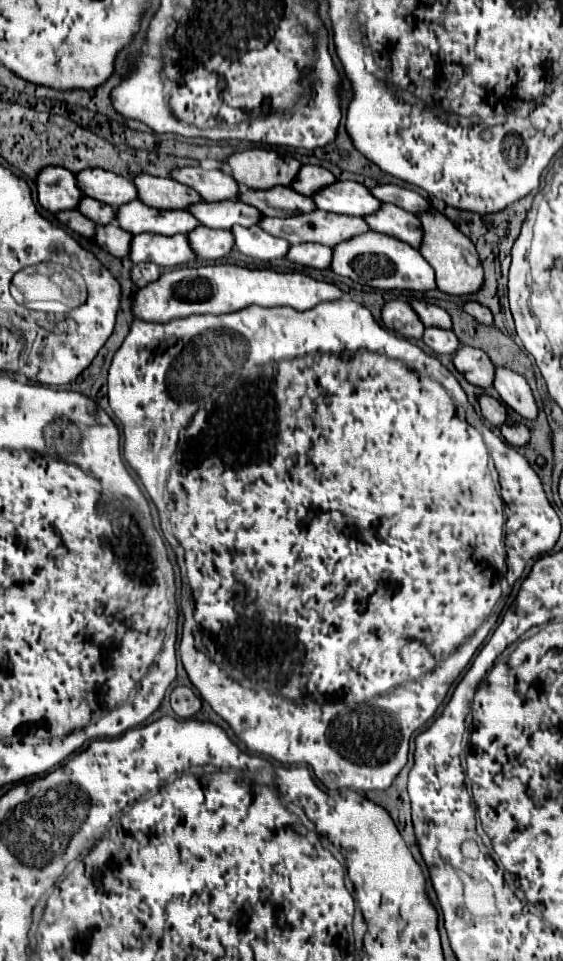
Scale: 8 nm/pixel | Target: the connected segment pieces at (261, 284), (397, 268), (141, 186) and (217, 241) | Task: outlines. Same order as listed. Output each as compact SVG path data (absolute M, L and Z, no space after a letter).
M201 265L165 271L157 283L139 289L133 301L133 315L143 321L165 323L197 313L233 313L249 305L289 305L297 311L307 311L319 303L337 301L341 297L343 291L337 285L317 281L305 273L277 273L273 269L247 269L237 265Z
M369 231L365 235L357 235L353 239L347 239L345 243L339 243L333 249L331 269L337 275L351 277L361 285L369 285L375 289L409 289L409 291L435 289L433 267L423 259L423 255L411 245L377 231Z
M137 175L133 183L139 191L139 199L155 209L187 209L193 203L201 201L201 195L197 195L197 191L173 179Z
M197 227L193 233L189 233L189 241L199 259L221 259L229 255L231 249L235 247L231 231L209 227Z

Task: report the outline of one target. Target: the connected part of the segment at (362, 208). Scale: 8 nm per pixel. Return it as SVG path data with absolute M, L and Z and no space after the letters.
M337 181L313 195L319 209L339 215L365 217L379 211L381 201L373 197L371 189L357 181Z

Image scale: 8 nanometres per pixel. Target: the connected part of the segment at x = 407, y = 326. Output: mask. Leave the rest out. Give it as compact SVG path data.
M389 301L383 305L383 323L387 329L407 337L407 339L421 339L425 325L421 323L421 319L417 317L417 313L413 311L413 307L407 301Z

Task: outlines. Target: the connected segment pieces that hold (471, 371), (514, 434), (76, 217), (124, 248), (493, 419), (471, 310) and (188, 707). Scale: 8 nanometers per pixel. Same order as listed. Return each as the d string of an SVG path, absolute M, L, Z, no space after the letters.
M461 347L461 349L453 355L453 363L455 363L457 371L459 371L471 385L477 385L477 387L481 387L481 389L493 387L493 371L495 371L495 365L493 365L491 359L485 355L485 351L473 349L473 347Z
M507 421L507 423L501 427L501 433L503 433L503 437L507 439L507 443L513 445L513 447L523 447L523 445L529 443L529 427L523 425L523 423Z
M73 209L73 211L61 211L61 213L57 213L57 219L59 219L61 225L77 231L83 237L93 239L93 231L95 231L97 225L89 217L85 217L83 213L79 213L77 209Z
M109 223L105 227L97 227L97 235L95 235L95 241L105 249L109 251L113 257L129 257L129 243L131 243L133 235L123 231L117 223Z
M483 395L483 397L479 399L479 403L481 403L481 413L483 413L483 417L485 417L491 425L501 427L501 425L509 419L507 407L505 407L501 401L497 401L495 397Z
M465 303L465 307L463 307L475 321L479 321L481 325L493 325L493 315L491 315L491 311L487 309L487 307L483 307L483 305L479 305L479 303Z
M175 687L171 691L171 707L181 719L193 717L201 709L201 699L191 687Z

